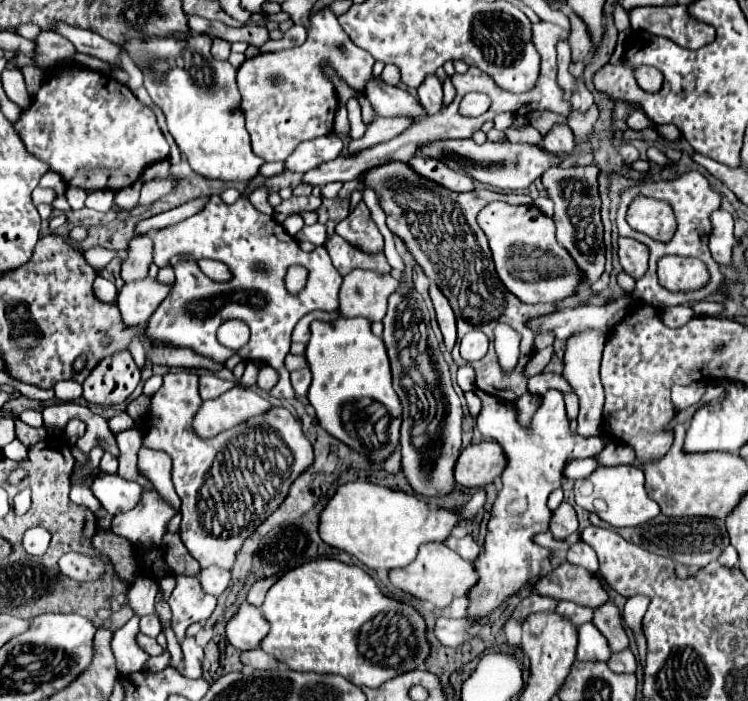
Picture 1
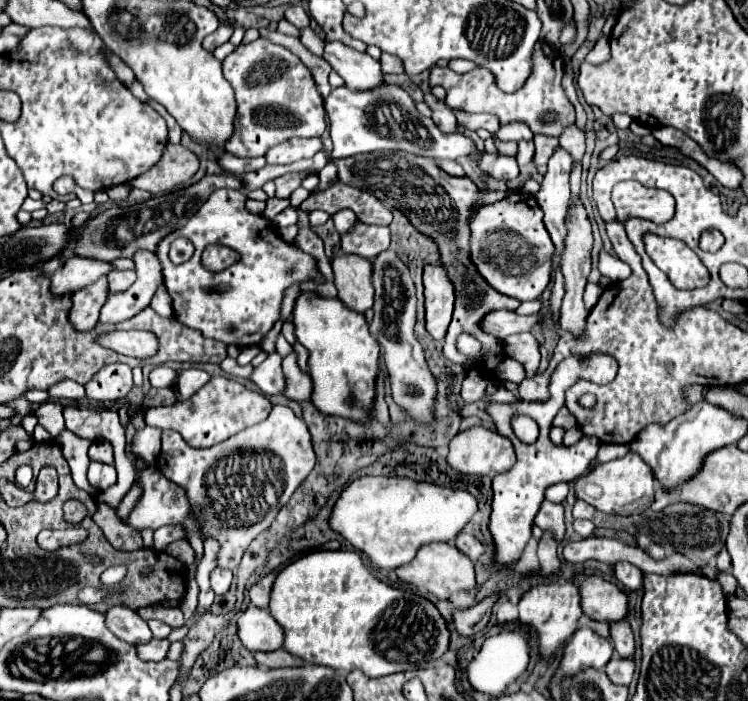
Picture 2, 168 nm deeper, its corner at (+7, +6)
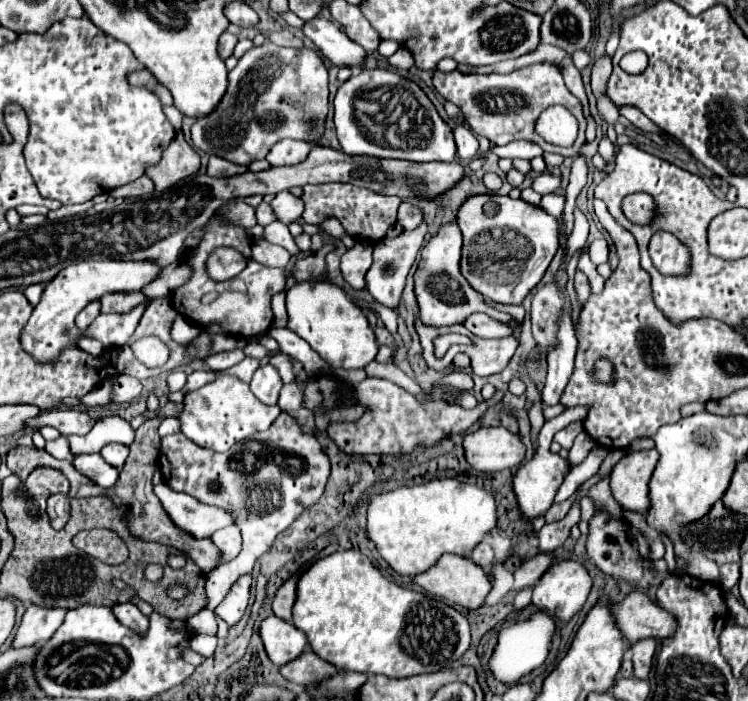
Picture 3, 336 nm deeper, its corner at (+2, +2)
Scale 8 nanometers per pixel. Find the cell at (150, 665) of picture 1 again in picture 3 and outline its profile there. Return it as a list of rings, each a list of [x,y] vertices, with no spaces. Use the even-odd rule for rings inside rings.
[[[194,635],[190,637],[190,649],[200,653],[202,657],[210,657],[216,649],[216,637],[208,637],[208,635]]]

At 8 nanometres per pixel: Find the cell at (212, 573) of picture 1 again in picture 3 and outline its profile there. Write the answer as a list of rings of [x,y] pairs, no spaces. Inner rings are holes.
[[[244,575],[240,577],[232,587],[230,591],[226,593],[226,597],[222,599],[222,603],[216,607],[216,615],[220,619],[224,619],[228,625],[234,625],[240,621],[246,605],[248,605],[248,597],[250,597],[250,583],[252,583],[252,577],[250,575]]]

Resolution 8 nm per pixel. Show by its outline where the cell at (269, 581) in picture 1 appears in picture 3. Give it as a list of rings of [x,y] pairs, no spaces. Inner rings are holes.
[[[298,575],[296,577],[290,577],[288,581],[284,581],[280,585],[280,589],[276,591],[274,599],[272,599],[272,611],[276,617],[284,619],[284,621],[290,621],[290,609],[292,609],[292,603],[296,599],[296,581],[298,581]]]

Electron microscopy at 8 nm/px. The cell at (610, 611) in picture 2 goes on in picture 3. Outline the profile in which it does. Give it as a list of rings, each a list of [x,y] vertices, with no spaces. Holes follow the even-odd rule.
[[[638,591],[626,595],[622,601],[612,601],[608,609],[620,633],[630,643],[644,637],[662,639],[676,631],[676,619]]]

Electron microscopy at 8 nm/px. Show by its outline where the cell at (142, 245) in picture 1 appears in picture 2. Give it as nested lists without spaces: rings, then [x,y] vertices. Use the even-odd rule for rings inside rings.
[[[117,271],[117,273],[111,273],[107,279],[109,279],[109,293],[119,293],[119,291],[131,287],[131,283],[135,281],[135,273],[133,271]]]

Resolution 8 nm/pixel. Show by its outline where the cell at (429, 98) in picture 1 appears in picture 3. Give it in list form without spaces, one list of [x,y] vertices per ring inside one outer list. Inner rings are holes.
[[[456,123],[454,139],[456,139],[456,145],[458,145],[458,155],[462,159],[474,159],[476,157],[478,141],[476,141],[474,133],[468,127],[464,127],[462,123]]]

